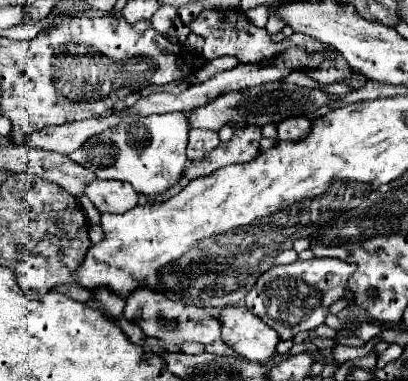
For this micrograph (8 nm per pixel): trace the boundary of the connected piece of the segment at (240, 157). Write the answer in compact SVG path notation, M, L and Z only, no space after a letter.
M249 125L245 129L235 131L235 137L229 143L221 143L203 163L189 163L187 161L185 175L183 175L181 183L177 183L177 187L169 189L165 195L159 195L153 201L165 201L165 199L169 199L171 195L179 193L191 179L209 175L209 173L213 173L219 167L251 161L259 153L259 139L261 139L261 129L255 127L255 125Z

